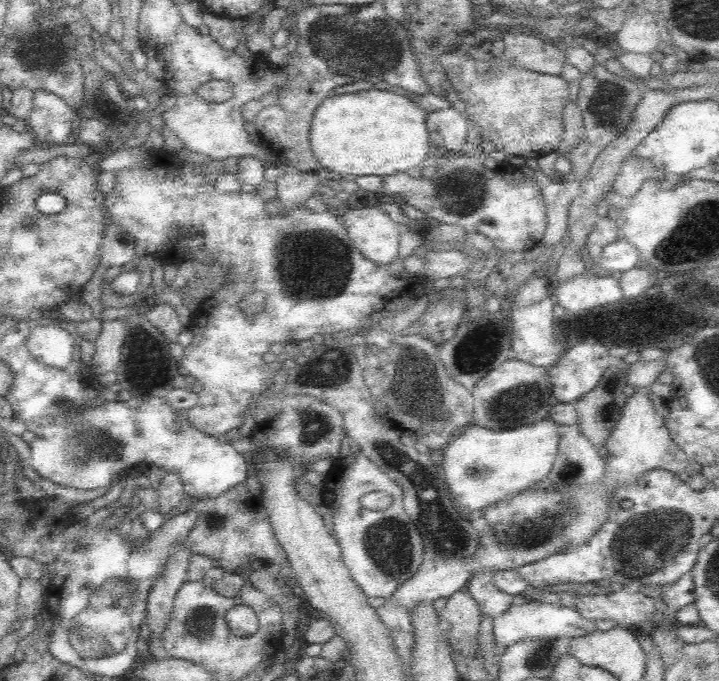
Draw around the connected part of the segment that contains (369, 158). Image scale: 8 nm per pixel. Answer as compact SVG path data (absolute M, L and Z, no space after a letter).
M362 90L356 94L330 94L316 110L310 122L310 148L323 172L332 171L341 176L390 176L404 170L418 170L430 153L430 133L426 128L427 112L408 96L390 90Z

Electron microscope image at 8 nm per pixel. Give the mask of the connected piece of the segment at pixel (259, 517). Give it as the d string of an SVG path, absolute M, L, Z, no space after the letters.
M246 482L236 484L216 498L199 499L191 504L191 510L195 510L198 518L185 544L193 555L217 559L225 571L246 574L262 570L283 584L285 590L299 591L286 553L272 531L268 513L259 498L250 495Z

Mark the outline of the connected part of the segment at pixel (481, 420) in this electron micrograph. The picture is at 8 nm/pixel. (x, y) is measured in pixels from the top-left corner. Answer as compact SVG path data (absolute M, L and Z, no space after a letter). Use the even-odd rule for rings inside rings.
M506 360L504 364L489 370L486 377L475 383L473 392L473 416L478 426L486 426L492 430L500 428L518 428L520 424L534 424L538 420L548 420L548 412L552 406L552 392L548 388L549 371L541 366L534 366L521 360ZM520 386L524 392L518 392ZM500 394L500 404L490 404ZM488 408L500 408L500 418L490 418Z

